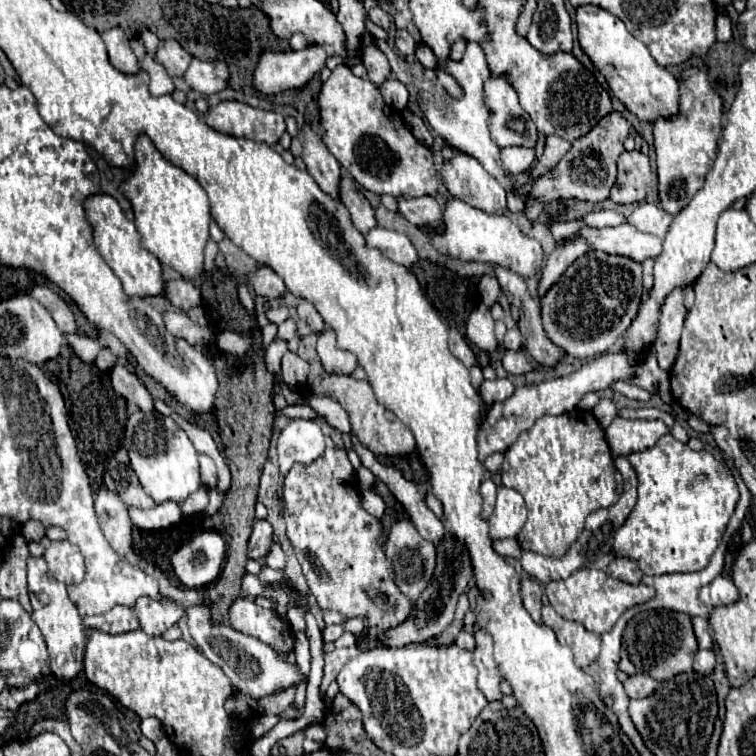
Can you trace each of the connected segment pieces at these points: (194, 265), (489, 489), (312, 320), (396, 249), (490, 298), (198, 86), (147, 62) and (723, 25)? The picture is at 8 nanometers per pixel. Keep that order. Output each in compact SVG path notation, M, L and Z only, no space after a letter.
M140 136L136 142L136 170L120 186L120 190L134 206L134 224L142 234L142 246L164 266L182 274L184 280L200 286L210 224L210 202L198 180L168 162L154 148L148 136Z
M490 478L482 482L480 496L484 500L484 504L482 504L482 518L490 518L492 510L494 510L494 502L496 502L496 484Z
M298 300L298 316L300 316L300 320L304 320L314 332L322 332L322 330L326 328L322 316L318 314L318 310L316 310L308 300Z
M372 228L366 234L366 244L370 248L378 248L388 260L412 268L418 260L418 252L414 244L410 242L408 236L394 232L394 230L384 230L384 228Z
M484 274L484 276L480 278L480 282L478 282L478 290L480 290L482 300L484 300L488 306L492 306L492 304L496 302L498 294L500 294L498 280L496 280L494 276L488 276L488 274Z
M194 58L184 74L184 80L190 84L192 90L204 96L210 96L228 86L230 70L226 62L206 62L206 60Z
M146 56L140 66L142 66L142 70L146 70L150 74L150 93L152 95L158 96L174 92L174 82L166 74L166 68L162 64L158 64L154 58Z
M718 14L718 18L716 18L716 36L720 42L730 42L734 38L732 36L732 22L724 14Z

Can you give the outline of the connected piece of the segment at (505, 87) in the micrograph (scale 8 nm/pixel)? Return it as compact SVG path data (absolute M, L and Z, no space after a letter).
M490 74L484 86L484 102L490 110L488 128L498 146L536 146L538 130L522 110L506 74Z

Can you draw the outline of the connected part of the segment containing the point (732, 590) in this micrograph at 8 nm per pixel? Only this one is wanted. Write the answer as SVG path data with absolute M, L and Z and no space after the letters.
M718 576L716 580L710 582L710 598L712 598L712 606L732 604L734 600L738 600L738 590L730 578Z

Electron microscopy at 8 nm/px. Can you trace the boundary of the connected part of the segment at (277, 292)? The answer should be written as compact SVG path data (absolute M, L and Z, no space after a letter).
M260 266L260 270L256 272L254 290L256 294L266 298L280 298L286 292L286 286L284 280L270 266Z

